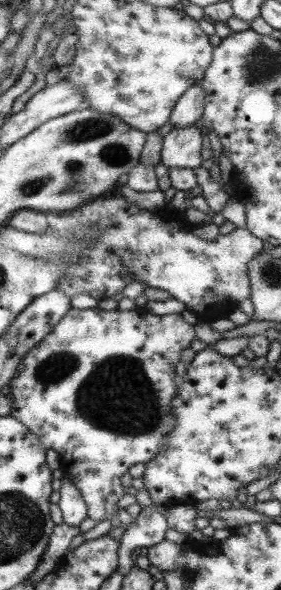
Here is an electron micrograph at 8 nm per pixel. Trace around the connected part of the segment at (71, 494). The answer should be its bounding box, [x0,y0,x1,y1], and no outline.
[57,473,87,526]

